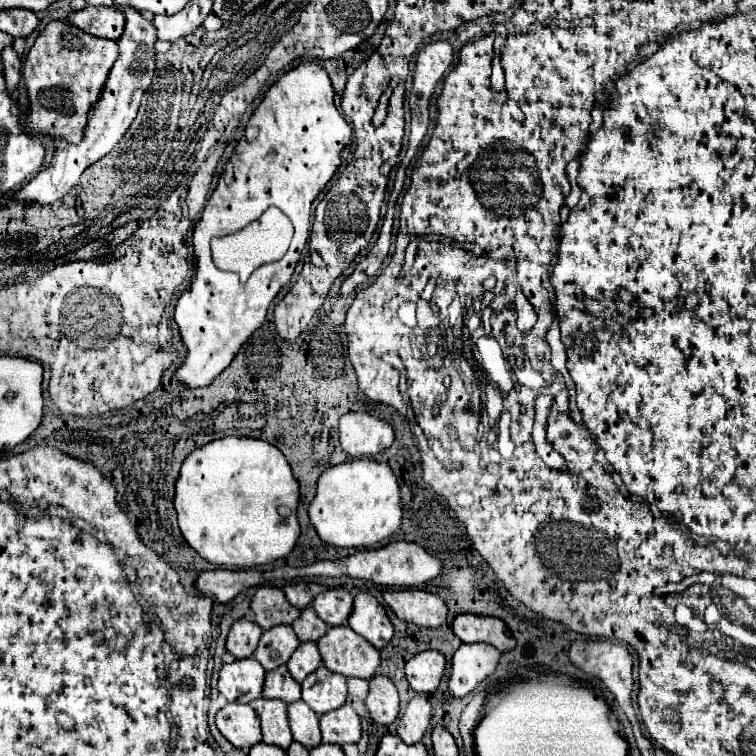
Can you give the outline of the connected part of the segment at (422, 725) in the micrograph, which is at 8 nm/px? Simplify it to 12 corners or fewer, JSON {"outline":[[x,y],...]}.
{"outline":[[415,696],[397,726],[405,744],[421,742],[433,708]]}

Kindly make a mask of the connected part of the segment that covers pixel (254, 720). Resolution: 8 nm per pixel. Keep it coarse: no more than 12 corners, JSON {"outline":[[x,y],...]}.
{"outline":[[227,704],[215,716],[219,732],[241,750],[261,742],[249,704]]}

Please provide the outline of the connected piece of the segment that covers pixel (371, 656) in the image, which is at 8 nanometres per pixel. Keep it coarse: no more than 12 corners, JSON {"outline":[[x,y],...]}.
{"outline":[[349,626],[327,630],[323,664],[347,678],[371,680],[379,650]]}

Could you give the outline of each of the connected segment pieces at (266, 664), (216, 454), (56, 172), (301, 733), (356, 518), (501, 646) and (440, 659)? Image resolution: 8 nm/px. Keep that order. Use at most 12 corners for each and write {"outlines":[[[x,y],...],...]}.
{"outlines":[[[291,626],[263,632],[253,656],[269,672],[287,664],[299,640]],[[265,440],[193,450],[173,504],[217,566],[289,556],[299,482]],[[125,8],[119,58],[81,144],[53,160],[17,200],[53,204],[133,122],[155,74],[155,28]],[[303,700],[289,704],[293,740],[321,744],[317,714]],[[347,460],[317,480],[321,540],[375,546],[401,528],[393,470]],[[457,614],[451,624],[463,642],[515,648],[507,624],[495,616]],[[419,652],[405,664],[417,694],[431,694],[445,674],[445,656]]]}

